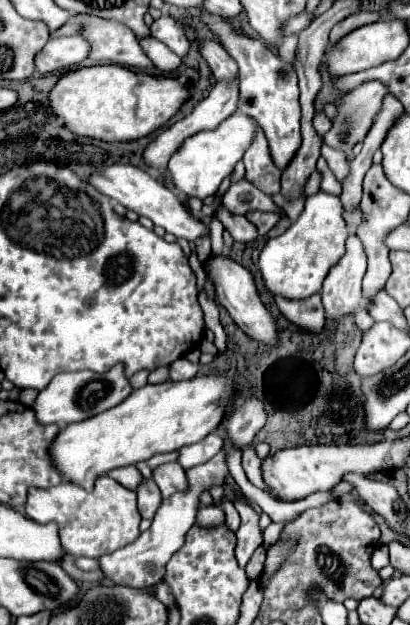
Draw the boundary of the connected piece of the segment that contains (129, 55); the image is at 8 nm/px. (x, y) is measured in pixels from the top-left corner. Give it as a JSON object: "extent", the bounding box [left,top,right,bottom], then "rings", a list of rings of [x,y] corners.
{"extent":[82,16,156,72],"rings":[[[86,16],[82,34],[92,44],[92,62],[110,62],[138,72],[150,72],[156,68],[154,62],[150,62],[150,58],[142,50],[136,34],[128,26],[122,26],[112,20]]]}

